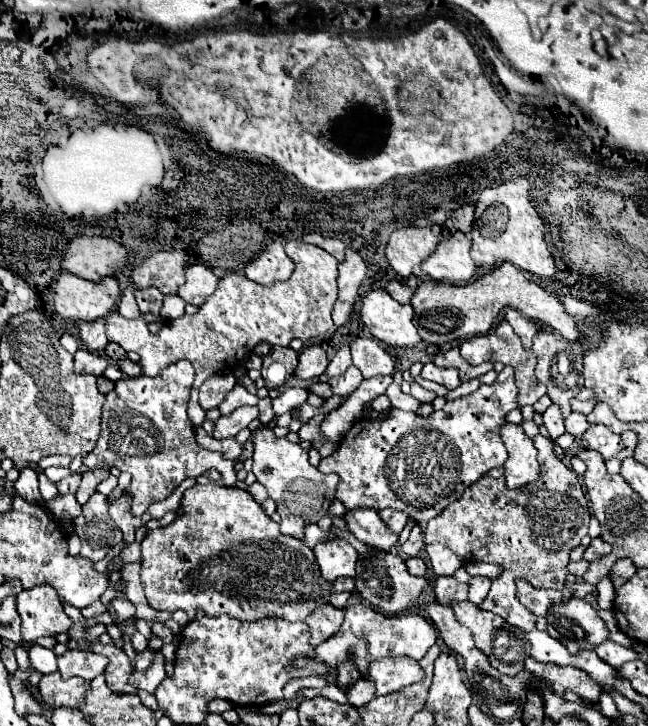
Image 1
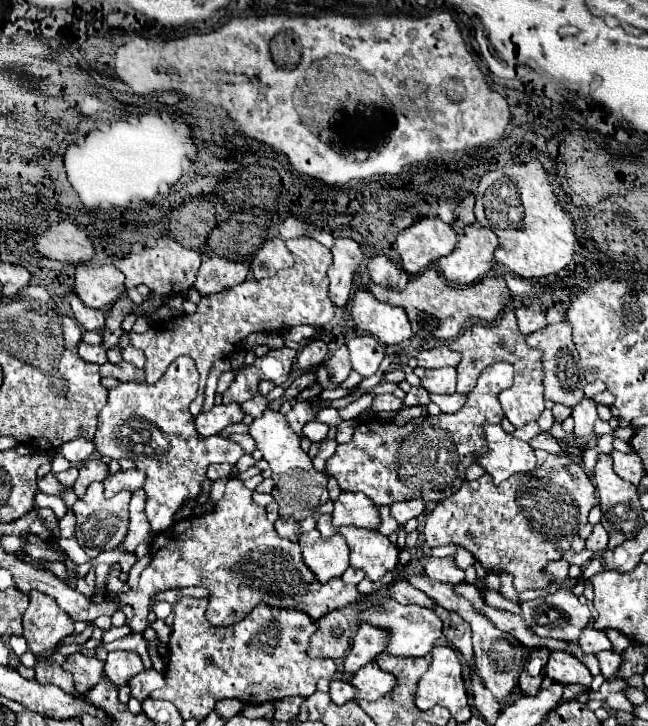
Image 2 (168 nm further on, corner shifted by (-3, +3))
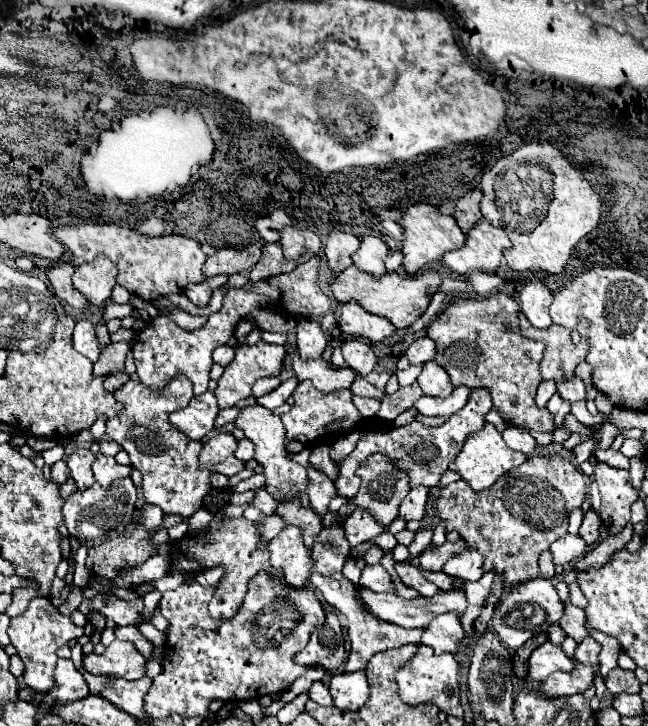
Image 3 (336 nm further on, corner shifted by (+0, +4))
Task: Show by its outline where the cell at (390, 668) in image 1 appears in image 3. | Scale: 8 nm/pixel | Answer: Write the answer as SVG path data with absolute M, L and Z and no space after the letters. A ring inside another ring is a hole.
M365 670L335 674L329 682L333 702L341 710L359 710L367 702L367 696L371 696L369 688L371 684L367 684Z

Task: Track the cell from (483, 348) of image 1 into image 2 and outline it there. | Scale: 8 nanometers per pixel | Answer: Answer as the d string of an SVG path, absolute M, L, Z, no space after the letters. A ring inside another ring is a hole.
M506 311L502 317L498 317L494 323L474 323L470 327L466 327L456 341L450 341L450 349L458 351L462 355L456 371L458 371L458 385L456 391L468 395L476 381L478 381L478 373L482 373L482 369L486 369L488 365L494 365L498 361L506 361L512 363L514 367L514 383L510 389L502 391L498 395L498 401L502 405L502 411L506 415L506 419L514 425L514 427L522 427L530 421L538 421L540 413L544 411L544 389L542 389L542 351L540 349L532 349L526 345L524 335L518 331L518 323L516 323L516 315L514 311Z

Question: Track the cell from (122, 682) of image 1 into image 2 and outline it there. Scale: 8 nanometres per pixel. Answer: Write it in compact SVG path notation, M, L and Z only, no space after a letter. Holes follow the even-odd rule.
M112 651L108 653L104 671L106 671L106 677L120 687L120 685L126 685L130 677L142 673L144 665L140 661L140 655L134 651Z

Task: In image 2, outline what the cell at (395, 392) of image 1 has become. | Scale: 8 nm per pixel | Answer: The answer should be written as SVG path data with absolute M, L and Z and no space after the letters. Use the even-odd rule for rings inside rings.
M392 393L386 395L376 395L372 401L372 411L394 411L402 405L402 399L394 397Z

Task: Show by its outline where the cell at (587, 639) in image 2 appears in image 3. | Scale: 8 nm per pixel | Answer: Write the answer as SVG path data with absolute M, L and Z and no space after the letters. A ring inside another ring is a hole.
M569 600L563 602L563 604L565 604L565 616L559 622L559 626L565 630L567 636L571 636L575 642L579 642L579 640L583 640L583 636L589 636L585 610L573 606Z

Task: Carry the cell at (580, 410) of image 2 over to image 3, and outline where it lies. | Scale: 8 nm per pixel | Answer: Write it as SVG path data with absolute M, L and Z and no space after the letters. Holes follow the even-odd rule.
M569 378L557 384L557 392L563 400L569 400L571 404L577 400L585 400L585 384L579 378Z

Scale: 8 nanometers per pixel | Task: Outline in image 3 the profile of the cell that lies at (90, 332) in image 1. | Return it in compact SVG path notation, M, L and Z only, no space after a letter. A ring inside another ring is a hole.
M61 264L61 266L55 266L51 270L47 270L47 276L55 288L55 294L67 302L69 306L73 308L79 308L79 310L85 310L89 306L89 302L85 300L83 294L79 294L75 288L73 288L73 282L71 282L71 276L73 276L73 266L71 264Z

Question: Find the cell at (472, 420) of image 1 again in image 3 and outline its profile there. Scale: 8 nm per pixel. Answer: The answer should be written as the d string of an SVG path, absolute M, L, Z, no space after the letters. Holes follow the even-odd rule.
M475 388L473 394L469 396L469 402L465 404L465 408L461 408L457 414L449 416L447 422L443 422L441 426L425 426L425 424L413 420L407 426L401 426L401 428L395 426L387 432L361 432L357 448L345 460L335 462L339 468L339 476L335 480L339 496L353 498L357 494L361 480L355 474L355 470L359 468L359 464L363 464L367 460L369 454L375 454L375 452L389 456L397 468L403 468L411 480L411 488L417 488L417 486L435 488L439 484L441 476L449 470L451 460L455 460L455 456L459 454L465 438L469 434L477 432L485 424L485 416L491 408L493 408L493 404L491 404L491 394L487 392L487 388Z

